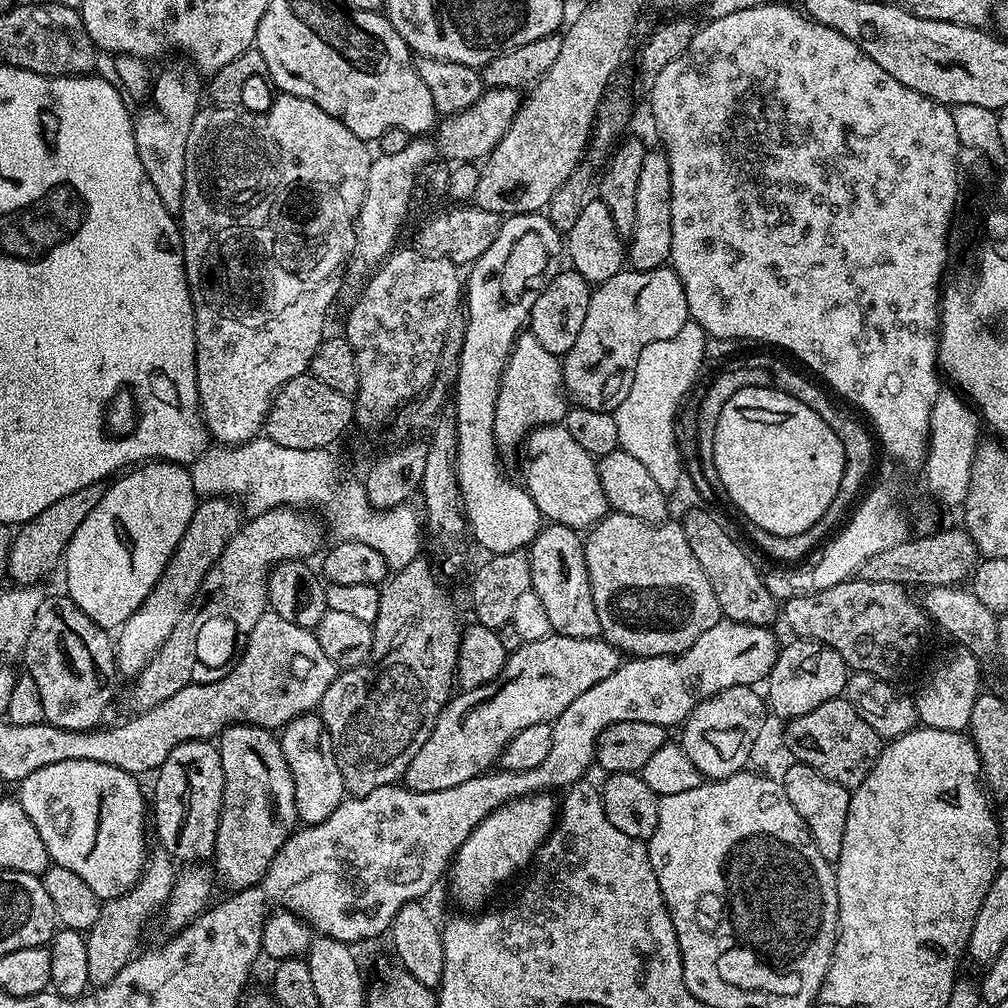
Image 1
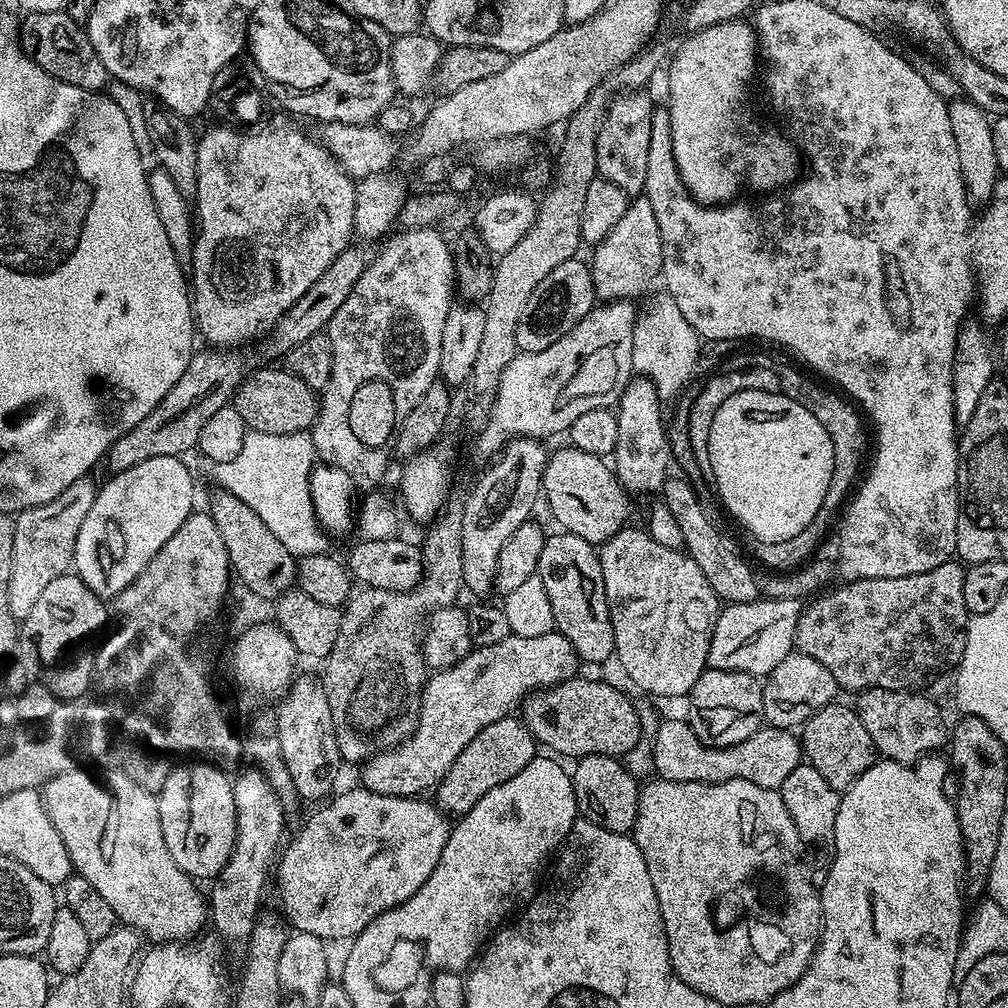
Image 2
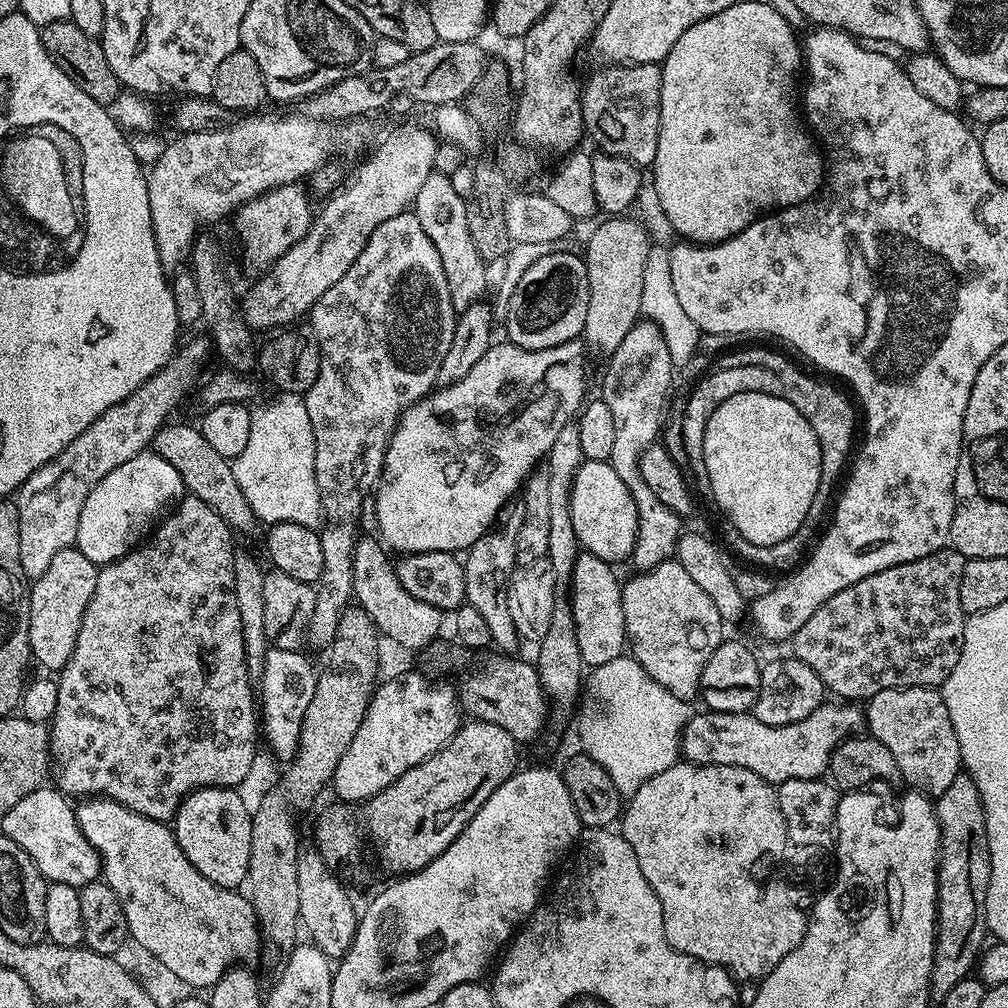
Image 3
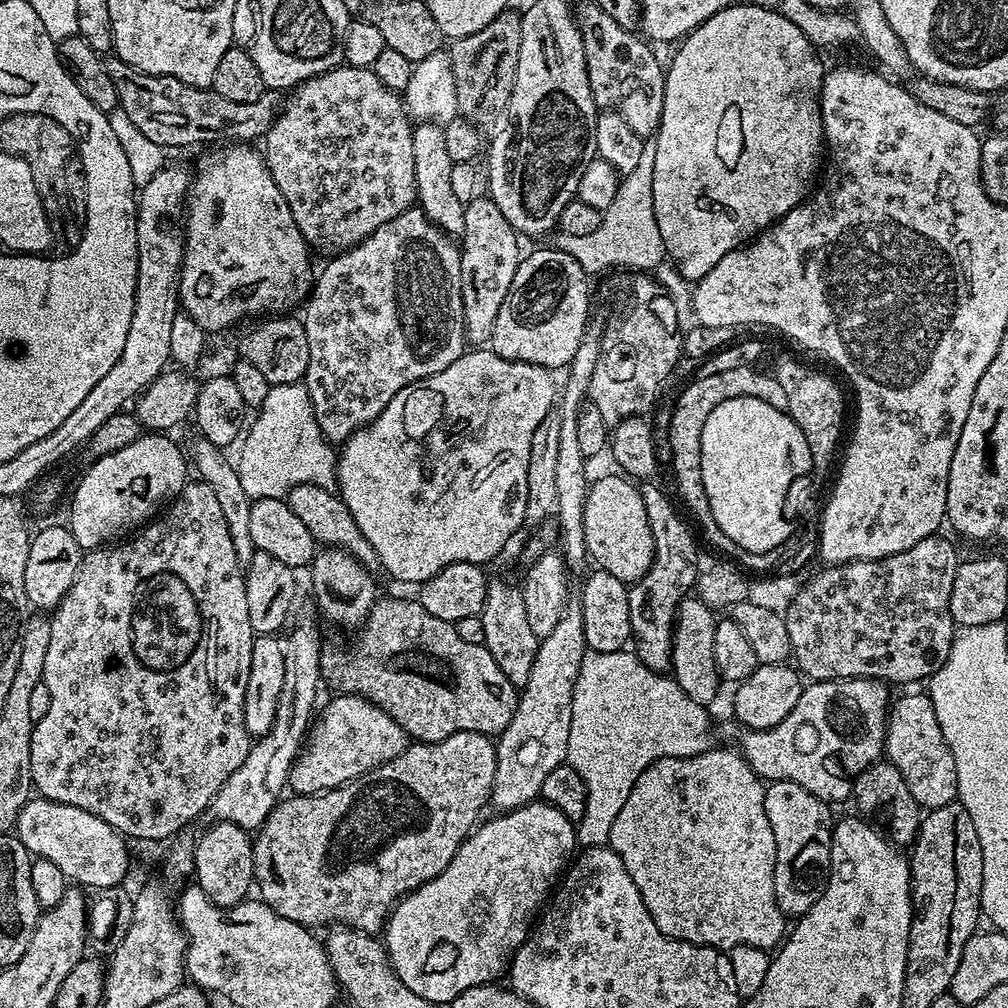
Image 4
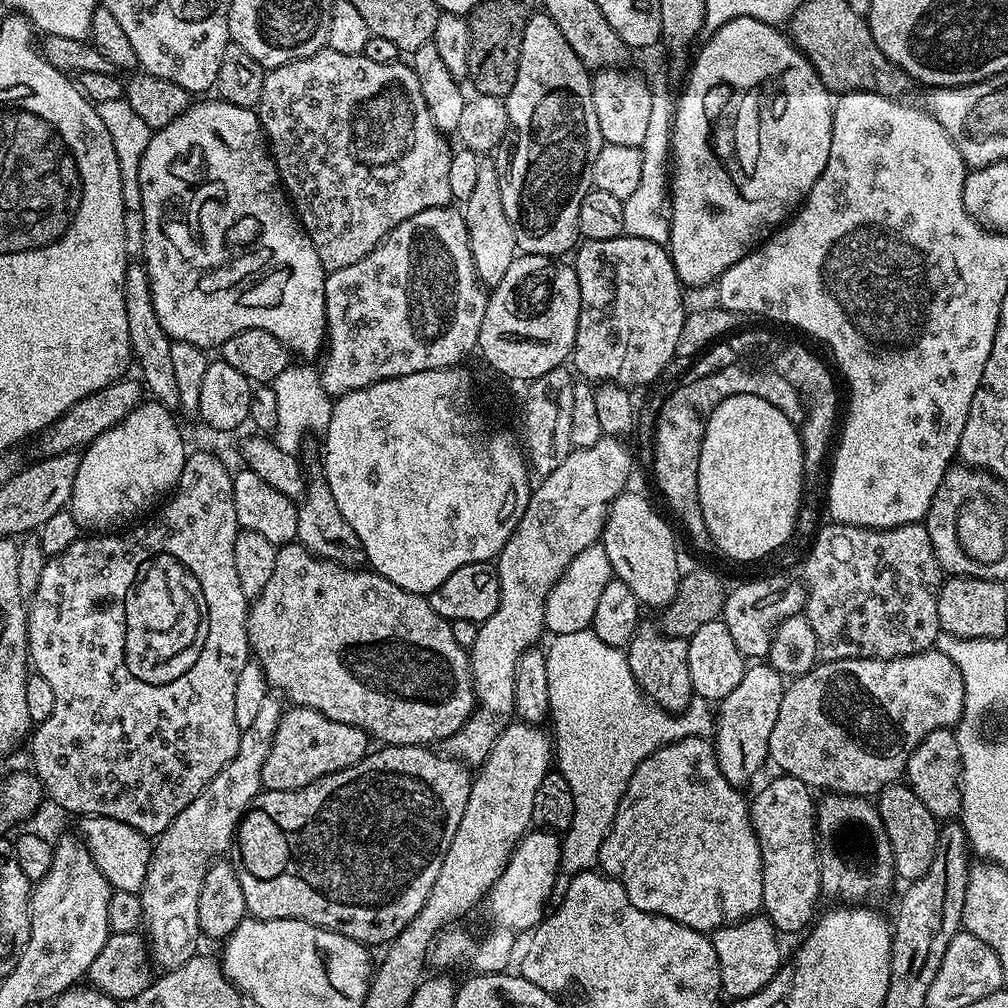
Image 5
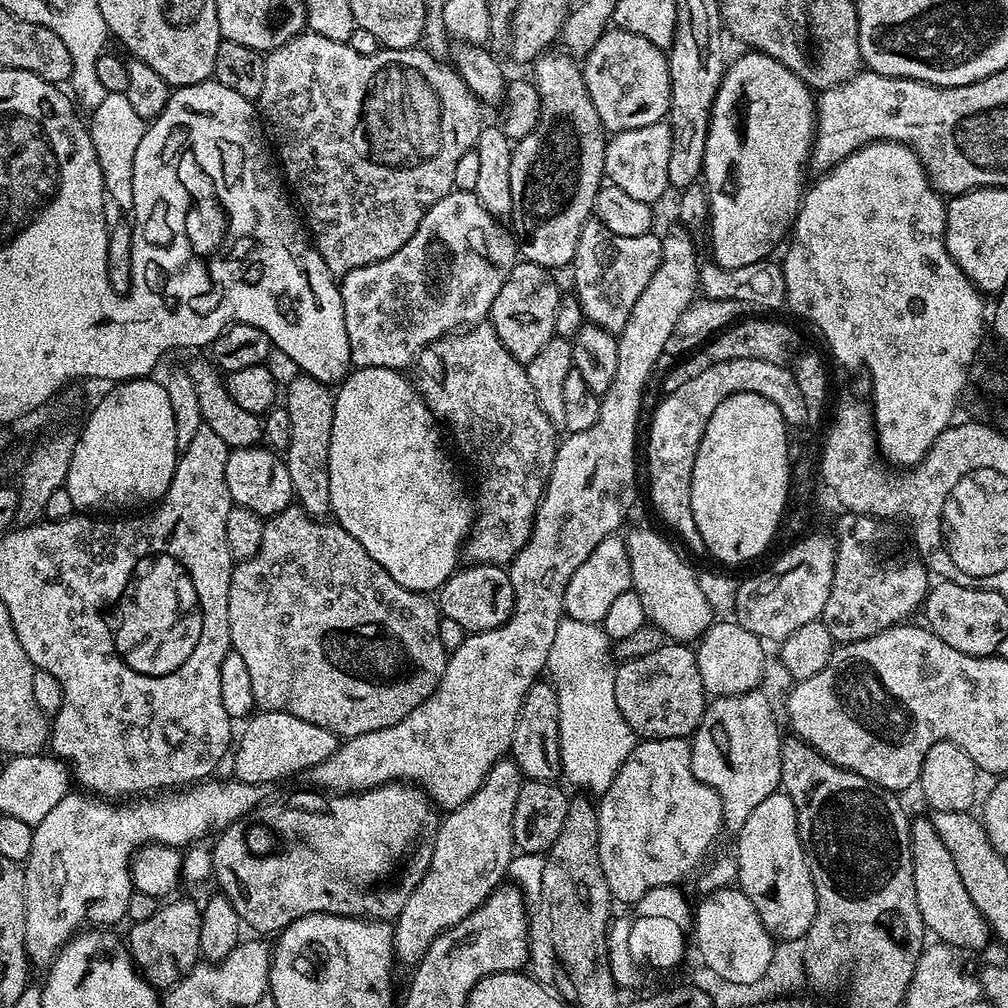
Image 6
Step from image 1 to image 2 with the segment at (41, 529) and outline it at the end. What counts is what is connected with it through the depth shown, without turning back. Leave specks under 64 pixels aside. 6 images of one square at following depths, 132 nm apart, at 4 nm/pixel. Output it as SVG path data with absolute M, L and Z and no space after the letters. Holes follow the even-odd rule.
M193 351L186 370L182 370L182 378L178 378L178 382L170 386L166 398L162 398L162 402L158 402L158 406L154 406L154 410L150 410L150 414L146 414L146 418L138 422L138 426L117 436L106 457L109 473L130 470L130 466L138 466L138 462L146 462L146 458L183 457L184 452L193 451L197 447L206 422L218 410L229 407L236 395L236 387L249 371L243 351L208 351L212 352Z

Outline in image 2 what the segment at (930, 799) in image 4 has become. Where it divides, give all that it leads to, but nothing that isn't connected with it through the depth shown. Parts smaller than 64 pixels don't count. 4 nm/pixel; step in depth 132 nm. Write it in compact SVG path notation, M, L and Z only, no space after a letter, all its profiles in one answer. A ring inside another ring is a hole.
M867 688L865 692L859 693L858 702L855 701L856 713L862 718L862 726L866 726L866 731L870 733L870 738L874 742L877 753L885 760L893 760L899 764L914 764L924 756L931 756L941 751L940 747L945 747L949 739L950 732L944 728L944 716L940 713L940 708L931 700L924 696L923 691L899 692L898 690L882 690L881 688Z

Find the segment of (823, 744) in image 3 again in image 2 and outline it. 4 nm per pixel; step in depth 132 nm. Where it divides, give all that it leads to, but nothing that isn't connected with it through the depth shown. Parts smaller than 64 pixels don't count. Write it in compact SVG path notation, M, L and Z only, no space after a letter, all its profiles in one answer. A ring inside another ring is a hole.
M661 719L654 735L656 738L650 742L650 764L653 769L656 767L655 775L662 780L703 784L745 780L754 782L754 786L778 790L782 782L786 782L790 770L802 763L799 739L786 728L761 726L757 732L750 734L750 738L725 748L715 748L701 742L687 719Z

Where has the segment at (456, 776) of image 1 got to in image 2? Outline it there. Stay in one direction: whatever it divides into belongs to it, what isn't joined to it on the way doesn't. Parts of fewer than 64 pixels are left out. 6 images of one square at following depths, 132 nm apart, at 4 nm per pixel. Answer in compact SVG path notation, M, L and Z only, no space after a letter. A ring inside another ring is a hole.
M555 630L542 634L542 638L522 638L508 636L498 646L473 647L466 658L462 658L454 666L433 671L424 683L424 693L420 699L420 717L414 734L404 740L397 748L388 748L379 752L377 756L363 761L363 787L374 794L387 796L415 796L419 797L427 790L435 789L441 778L454 766L454 760L494 722L504 716L511 716L523 705L524 699L541 688L552 688L564 680L573 679L577 675L576 664L578 657L574 646L564 635Z

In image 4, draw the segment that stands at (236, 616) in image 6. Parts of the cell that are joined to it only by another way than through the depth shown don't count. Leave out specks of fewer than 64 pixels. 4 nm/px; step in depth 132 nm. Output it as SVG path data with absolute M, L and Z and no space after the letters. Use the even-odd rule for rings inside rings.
M388 596L385 600L384 597L377 599L376 604L370 610L370 614L364 619L358 635L360 637L349 648L330 648L328 646L323 649L320 655L321 677L327 683L329 680L341 693L360 696L363 700L368 700L371 704L377 704L382 710L386 710L386 714L390 714L390 718L394 718L394 722L398 722L398 726L402 726L402 730L408 733L413 741L438 744L459 732L480 732L483 736L496 738L506 730L506 726L510 726L510 718L514 718L516 713L518 689L510 682L510 678L506 678L502 674L498 662L494 662L494 658L490 658L490 650L486 650L483 644L463 640L458 634L455 624L446 622L442 618L434 618L434 614L430 614L430 610L426 610L420 604L419 599L399 600L396 596Z

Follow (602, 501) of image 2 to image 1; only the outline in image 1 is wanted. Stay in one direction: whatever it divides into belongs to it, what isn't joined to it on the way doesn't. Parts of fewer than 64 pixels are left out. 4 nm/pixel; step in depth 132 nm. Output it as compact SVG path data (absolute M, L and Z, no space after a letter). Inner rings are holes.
M547 424L534 428L528 434L522 452L529 456L524 468L523 487L538 506L541 517L567 528L587 530L609 515L608 499L596 470L597 461L574 442L570 430L560 424Z

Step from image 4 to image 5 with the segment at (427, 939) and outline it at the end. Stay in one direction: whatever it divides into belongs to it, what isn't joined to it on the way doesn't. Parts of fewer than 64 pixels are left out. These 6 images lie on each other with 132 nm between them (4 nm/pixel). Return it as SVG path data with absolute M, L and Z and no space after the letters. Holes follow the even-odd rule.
M529 830L525 832L520 843L516 845L512 856L508 859L506 870L494 882L494 886L488 891L486 905L488 912L492 915L492 929L485 934L481 940L475 940L468 932L452 932L456 930L445 930L436 937L436 943L430 953L431 963L437 964L437 969L444 970L447 964L452 964L455 960L461 960L464 964L473 964L477 973L481 972L503 972L509 967L508 963L512 960L512 951L516 948L516 935L519 932L527 933L536 927L546 915L549 907L548 895L552 892L552 887L556 884L556 876L561 875L560 871L560 845L561 837L551 830Z

